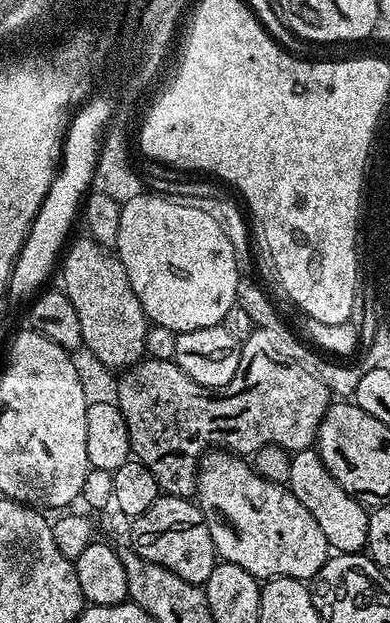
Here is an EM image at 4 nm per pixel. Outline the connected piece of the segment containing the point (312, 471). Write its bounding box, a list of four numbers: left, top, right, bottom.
[285,448,370,553]

